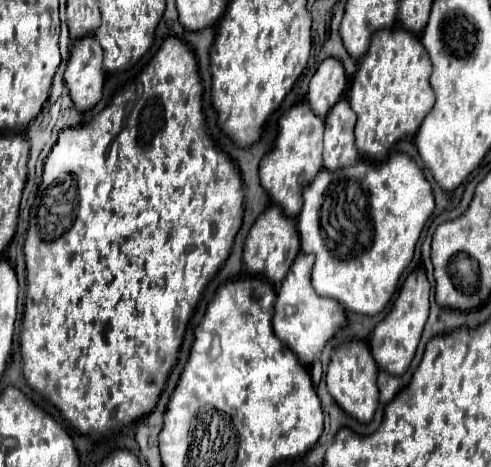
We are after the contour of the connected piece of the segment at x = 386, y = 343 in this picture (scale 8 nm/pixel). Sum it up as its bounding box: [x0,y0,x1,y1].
[369,269,431,375]

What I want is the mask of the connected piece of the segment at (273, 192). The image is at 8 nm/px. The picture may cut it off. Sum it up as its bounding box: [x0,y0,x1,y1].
[259,101,323,217]

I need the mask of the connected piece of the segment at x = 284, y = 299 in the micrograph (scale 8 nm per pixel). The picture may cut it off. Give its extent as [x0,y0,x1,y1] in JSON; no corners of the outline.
[273,253,345,365]

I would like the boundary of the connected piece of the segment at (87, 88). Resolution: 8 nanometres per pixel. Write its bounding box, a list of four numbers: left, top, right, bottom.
[65,35,105,111]

